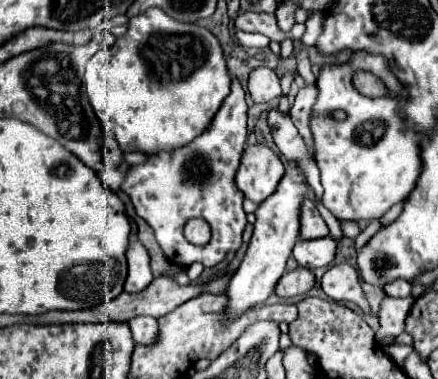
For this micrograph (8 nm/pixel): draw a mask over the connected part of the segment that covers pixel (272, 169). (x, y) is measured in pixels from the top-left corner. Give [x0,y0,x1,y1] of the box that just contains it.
[235,144,285,204]

